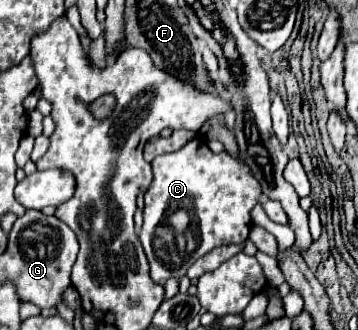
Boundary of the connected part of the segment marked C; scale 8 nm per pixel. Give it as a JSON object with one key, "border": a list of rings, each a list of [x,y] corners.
{"border":[[[202,137],[192,139],[176,153],[152,161],[152,183],[144,195],[144,225],[140,241],[150,263],[150,279],[164,285],[170,277],[182,279],[206,253],[248,239],[250,209],[262,189],[250,167],[232,155],[212,153]]]}

